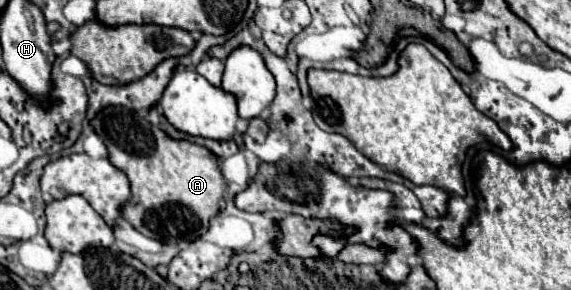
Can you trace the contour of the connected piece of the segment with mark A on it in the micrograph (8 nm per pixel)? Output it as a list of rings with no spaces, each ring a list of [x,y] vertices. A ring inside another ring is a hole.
[[[108,106],[90,120],[94,132],[108,148],[108,160],[120,168],[132,186],[132,196],[122,204],[120,214],[140,234],[178,244],[206,234],[208,220],[218,212],[218,200],[226,190],[226,180],[216,164],[216,156],[190,140],[174,140],[158,126],[140,118],[124,106]]]

